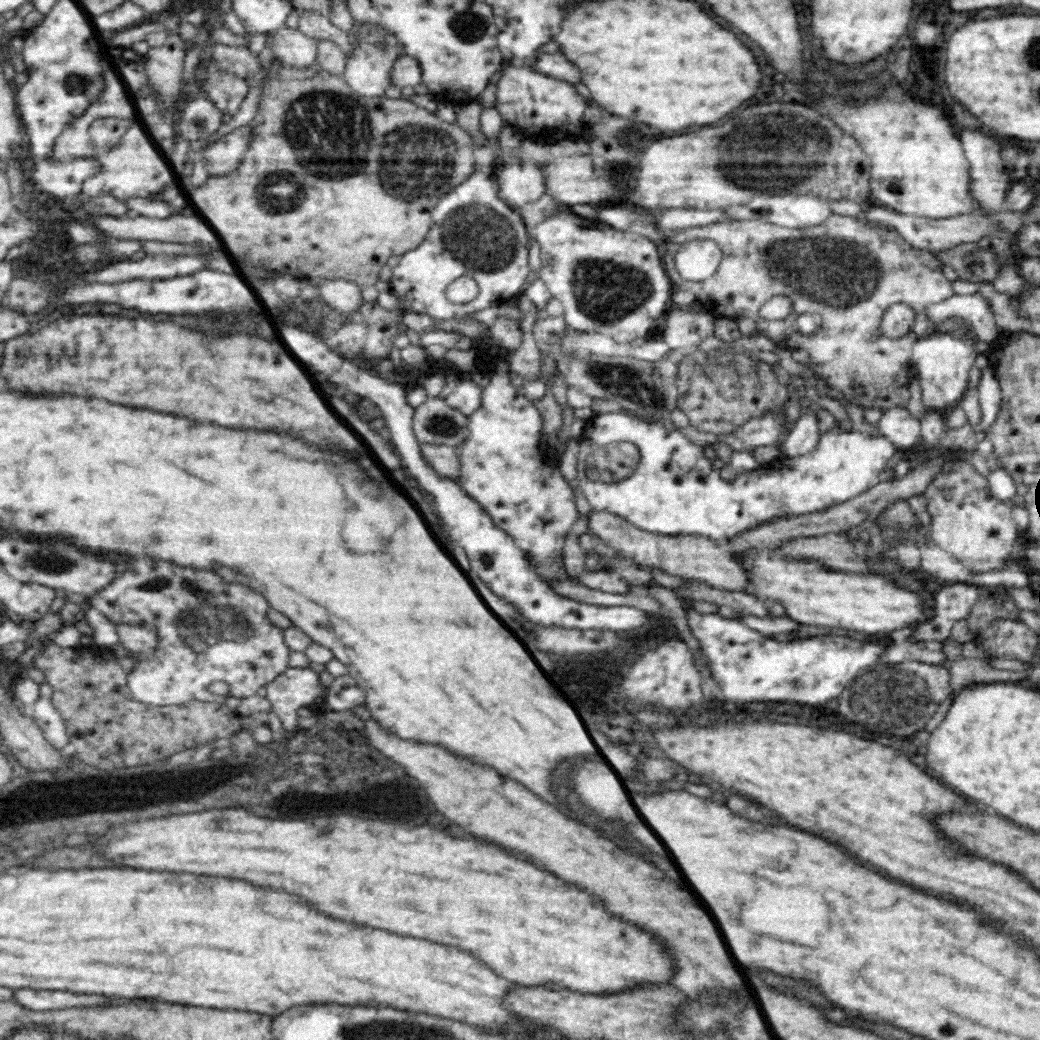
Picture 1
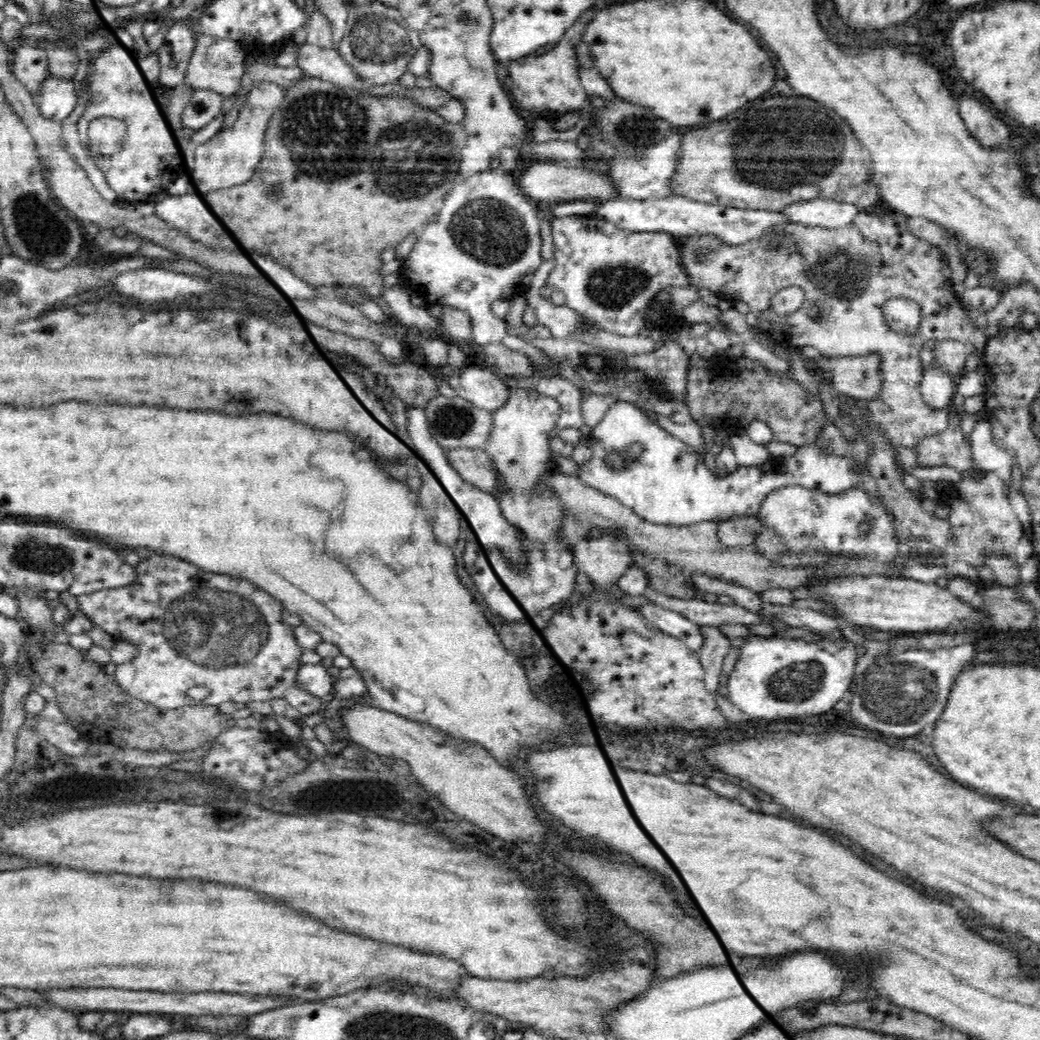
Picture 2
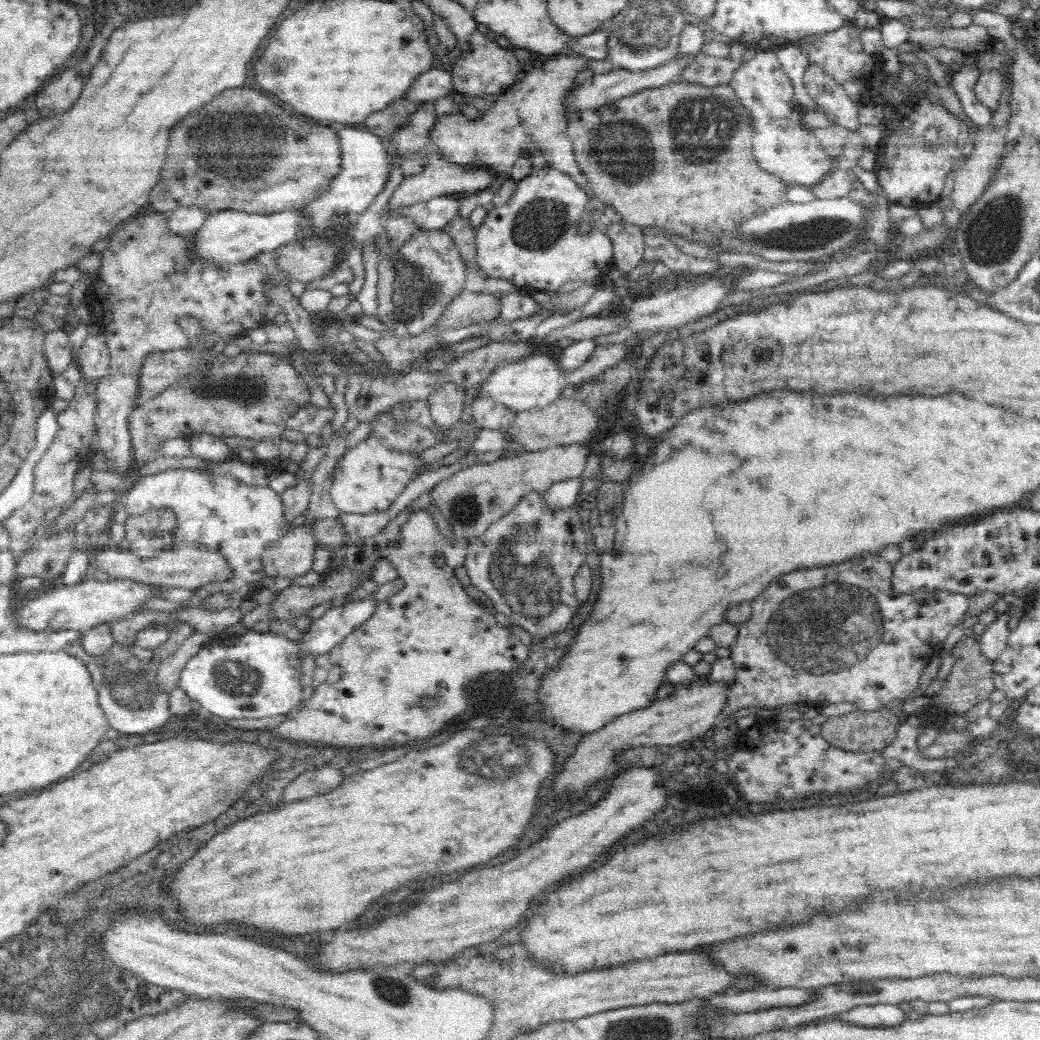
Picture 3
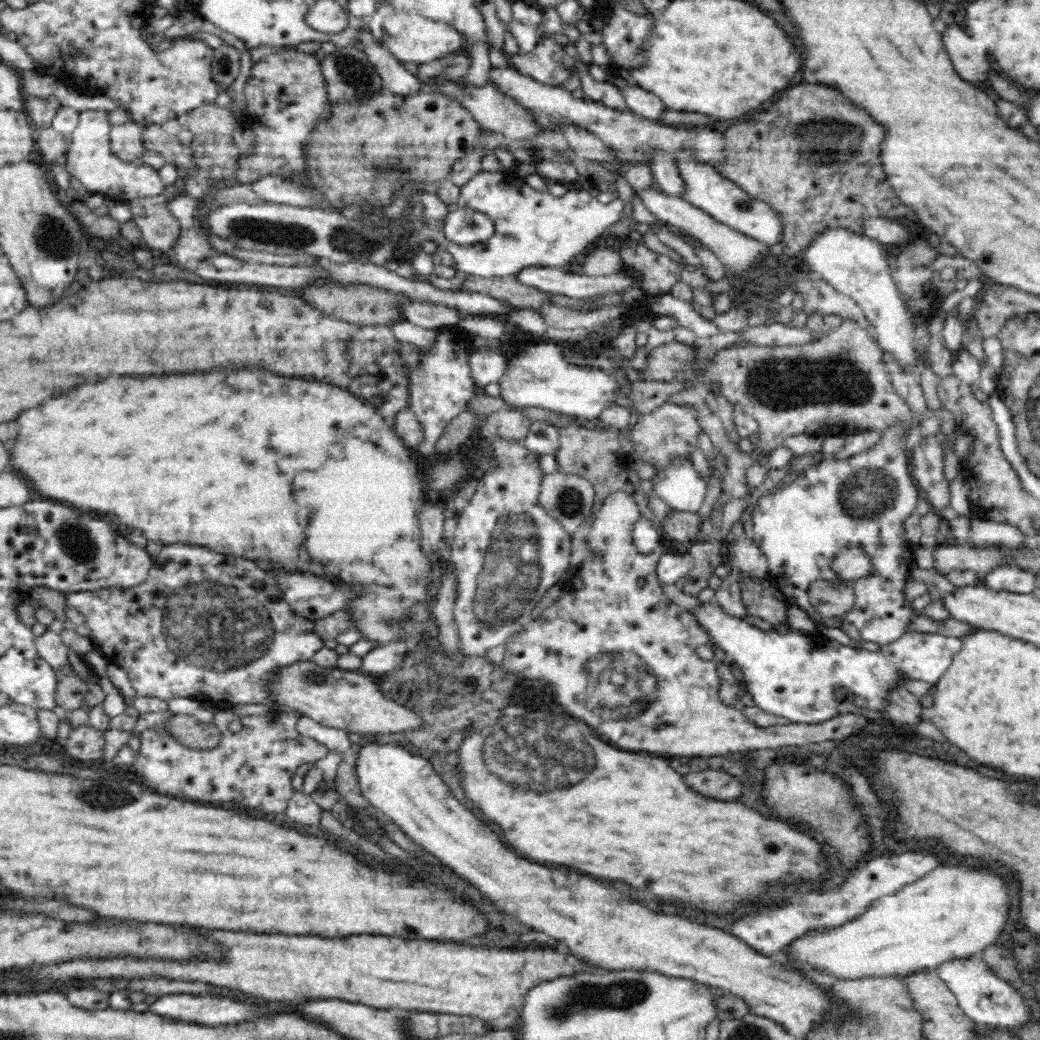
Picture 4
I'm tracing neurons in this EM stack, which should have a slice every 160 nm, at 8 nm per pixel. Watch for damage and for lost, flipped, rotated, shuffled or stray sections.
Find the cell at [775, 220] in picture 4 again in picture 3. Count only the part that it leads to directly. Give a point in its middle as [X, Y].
[365, 169]

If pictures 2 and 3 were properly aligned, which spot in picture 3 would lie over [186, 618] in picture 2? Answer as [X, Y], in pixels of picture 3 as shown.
[857, 621]

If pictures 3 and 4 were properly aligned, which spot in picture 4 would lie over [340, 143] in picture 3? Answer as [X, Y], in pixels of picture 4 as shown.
[699, 143]

